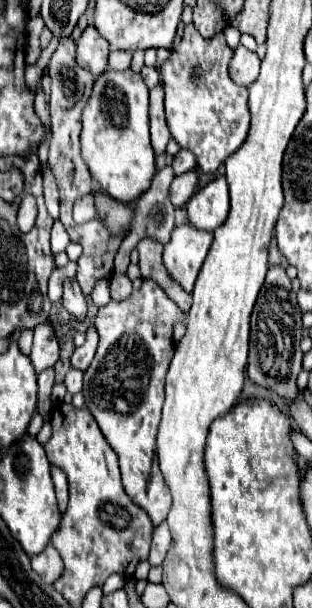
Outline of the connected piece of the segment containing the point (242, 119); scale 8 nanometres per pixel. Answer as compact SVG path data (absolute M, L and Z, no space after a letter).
M187 25L181 43L161 65L169 131L183 149L195 151L197 165L205 173L213 173L229 155L233 155L233 151L243 145L249 131L247 87L231 81L227 73L229 59L231 47L223 33L213 39L203 39L193 25Z

